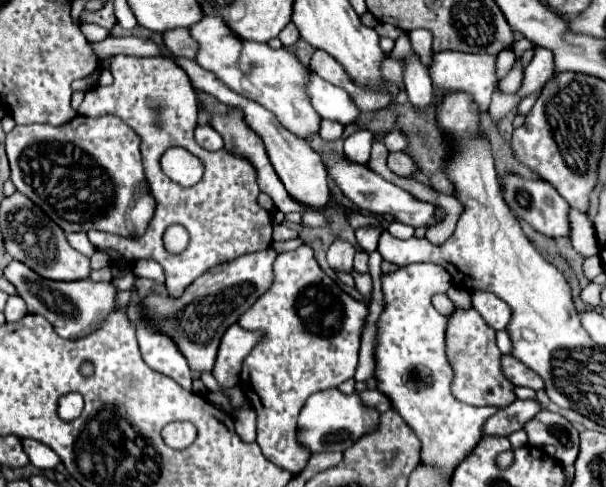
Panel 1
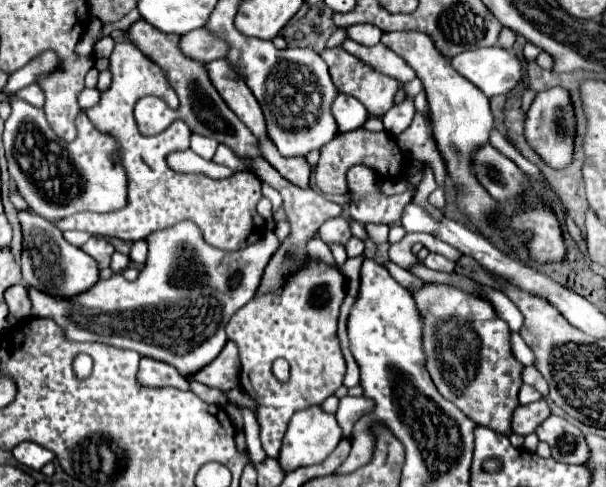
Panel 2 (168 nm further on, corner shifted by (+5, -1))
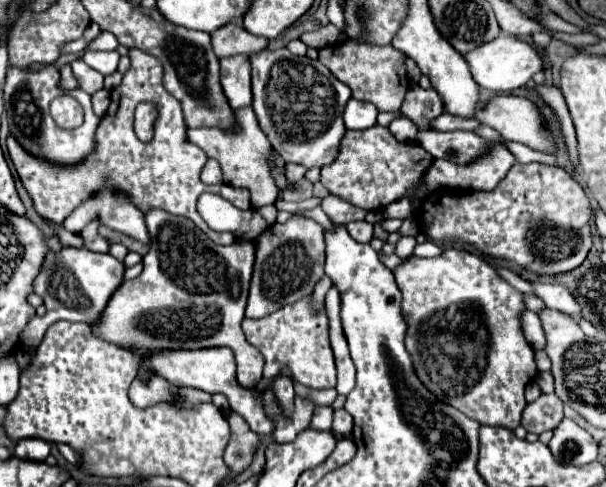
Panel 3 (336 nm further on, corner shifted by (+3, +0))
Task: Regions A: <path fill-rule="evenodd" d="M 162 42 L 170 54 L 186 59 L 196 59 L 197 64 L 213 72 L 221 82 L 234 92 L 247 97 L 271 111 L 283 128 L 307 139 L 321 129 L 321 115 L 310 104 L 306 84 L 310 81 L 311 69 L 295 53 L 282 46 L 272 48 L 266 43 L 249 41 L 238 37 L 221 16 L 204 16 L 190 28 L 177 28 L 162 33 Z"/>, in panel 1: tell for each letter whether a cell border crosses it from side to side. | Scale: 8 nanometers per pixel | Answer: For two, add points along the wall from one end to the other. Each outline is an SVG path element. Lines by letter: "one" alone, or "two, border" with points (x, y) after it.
A: two, border (190, 28), (190, 35), (197, 42), (196, 58)

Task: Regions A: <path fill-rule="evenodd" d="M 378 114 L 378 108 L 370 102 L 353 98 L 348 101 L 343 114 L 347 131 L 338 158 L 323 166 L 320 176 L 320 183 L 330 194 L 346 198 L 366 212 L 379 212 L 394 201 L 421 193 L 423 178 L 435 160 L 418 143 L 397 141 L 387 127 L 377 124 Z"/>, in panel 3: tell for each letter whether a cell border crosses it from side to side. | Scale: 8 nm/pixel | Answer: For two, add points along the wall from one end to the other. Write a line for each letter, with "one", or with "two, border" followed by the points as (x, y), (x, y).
A: two, border (376, 124), (368, 128), (347, 130)

